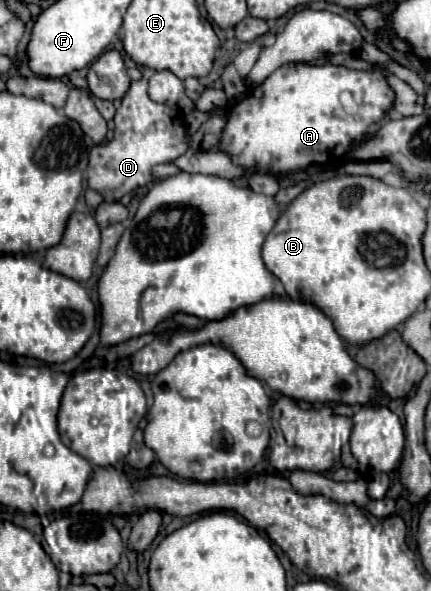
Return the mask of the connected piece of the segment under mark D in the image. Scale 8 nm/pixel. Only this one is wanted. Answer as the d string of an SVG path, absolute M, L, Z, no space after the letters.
M148 76L132 82L122 98L122 106L114 116L114 138L106 144L98 144L90 152L88 164L88 186L102 194L104 200L120 200L124 194L146 186L154 180L152 168L162 162L174 162L190 148L186 128L178 112L166 104L156 104L148 96Z

